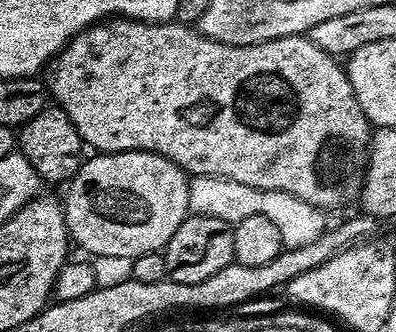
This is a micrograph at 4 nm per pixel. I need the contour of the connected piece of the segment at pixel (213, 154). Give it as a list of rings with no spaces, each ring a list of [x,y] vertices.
[[[117,17],[88,28],[77,39],[72,40],[67,48],[52,60],[50,66],[43,72],[42,79],[55,106],[69,115],[83,142],[89,148],[92,146],[93,152],[117,155],[131,151],[145,151],[151,155],[161,155],[171,163],[177,163],[189,176],[228,179],[230,182],[237,182],[238,185],[249,186],[252,190],[289,194],[290,197],[314,206],[319,211],[331,213],[331,211],[340,211],[343,207],[348,207],[351,203],[355,204],[359,200],[360,192],[364,190],[364,173],[368,170],[368,149],[374,131],[362,105],[358,105],[356,94],[348,80],[347,70],[336,63],[339,62],[333,56],[312,44],[307,37],[299,35],[249,47],[231,47],[215,43],[191,26],[181,26],[176,21],[136,23],[132,19]]]

